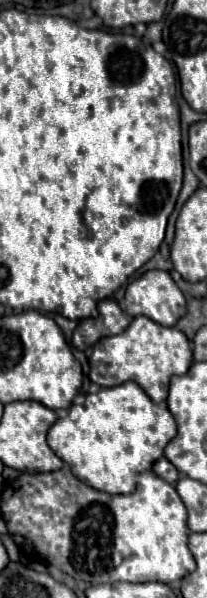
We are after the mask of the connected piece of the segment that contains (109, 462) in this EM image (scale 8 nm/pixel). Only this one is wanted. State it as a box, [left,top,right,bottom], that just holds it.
[47,382,175,494]

